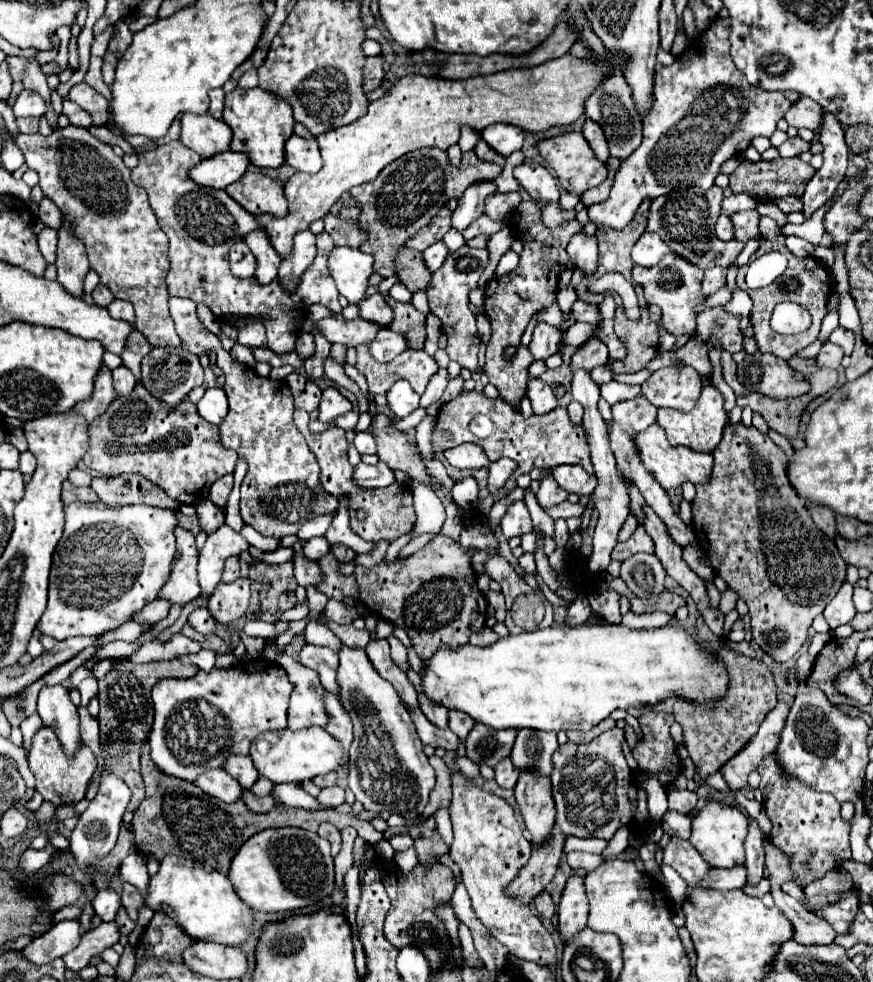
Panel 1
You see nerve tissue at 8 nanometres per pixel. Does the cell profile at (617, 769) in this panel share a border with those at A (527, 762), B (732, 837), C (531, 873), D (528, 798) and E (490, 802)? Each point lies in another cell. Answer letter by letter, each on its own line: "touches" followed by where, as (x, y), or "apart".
A: touches (551, 760)
B: apart
C: touches (561, 829)
D: touches (554, 799)
E: apart

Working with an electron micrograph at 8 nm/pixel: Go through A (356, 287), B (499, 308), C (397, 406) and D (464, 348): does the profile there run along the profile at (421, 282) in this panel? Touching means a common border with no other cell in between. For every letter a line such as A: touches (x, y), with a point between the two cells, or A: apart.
A: apart
B: apart
C: apart
D: touches (429, 282)

